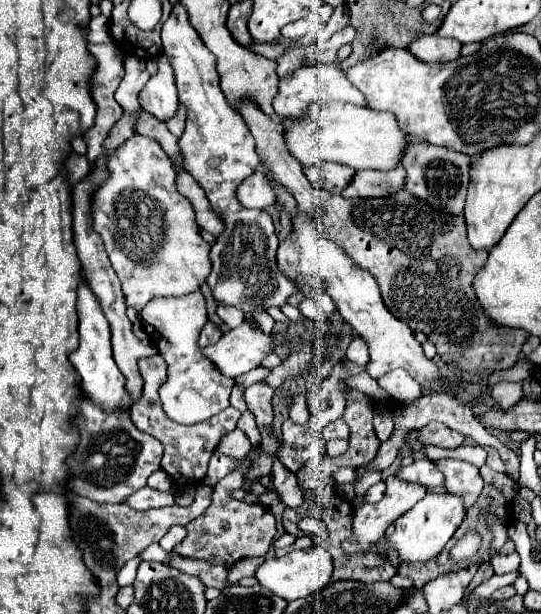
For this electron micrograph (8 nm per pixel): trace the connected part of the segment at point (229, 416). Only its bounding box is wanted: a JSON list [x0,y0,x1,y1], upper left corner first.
[132,355,240,483]

